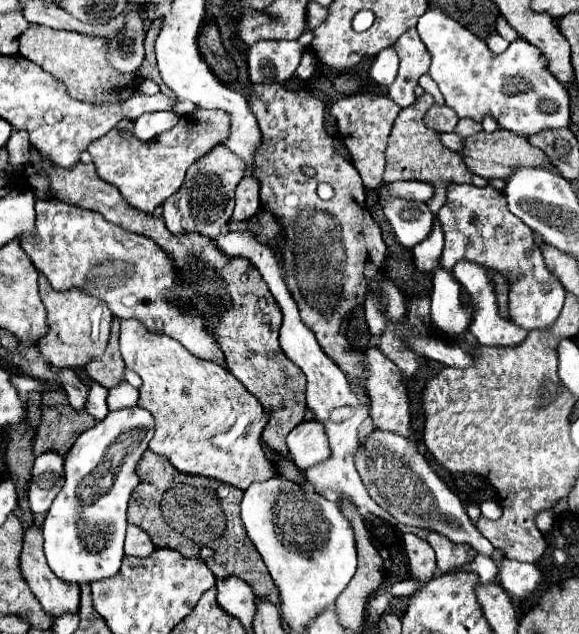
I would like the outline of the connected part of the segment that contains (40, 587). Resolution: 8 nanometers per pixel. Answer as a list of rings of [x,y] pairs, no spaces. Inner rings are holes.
[[[31,525],[25,531],[23,537],[23,551],[21,551],[21,575],[23,579],[29,583],[33,595],[39,599],[39,603],[43,605],[43,609],[57,617],[63,613],[77,613],[79,611],[79,587],[73,583],[61,583],[61,579],[57,579],[57,575],[53,575],[49,571],[49,565],[45,563],[45,555],[43,555],[43,539],[41,539],[41,527],[39,525]]]

